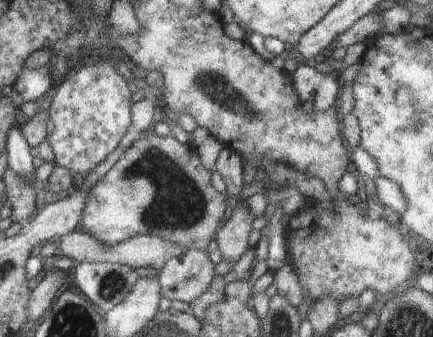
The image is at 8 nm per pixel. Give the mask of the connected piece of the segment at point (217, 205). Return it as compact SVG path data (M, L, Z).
M151 131L141 135L110 167L110 170L90 188L84 203L80 228L104 245L116 245L137 235L162 237L179 249L205 250L222 223L229 198L212 186L212 171L208 171L191 145L182 145L174 137L158 136Z

